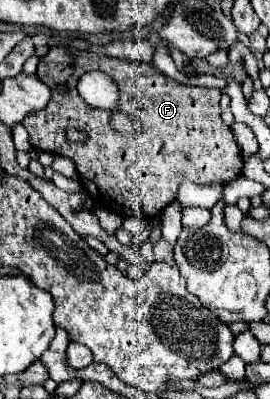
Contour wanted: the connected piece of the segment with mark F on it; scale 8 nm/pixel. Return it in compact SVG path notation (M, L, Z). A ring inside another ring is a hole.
M64 46L50 48L48 54L40 58L36 76L52 90L52 100L44 110L24 118L30 144L38 152L44 150L74 160L82 186L100 208L114 210L124 218L156 218L176 198L176 188L182 182L190 180L194 184L226 184L242 172L244 162L240 148L232 130L220 118L218 90L184 88L176 80L160 74L152 64L144 62L142 66ZM90 70L108 74L116 82L120 92L120 110L128 116L138 116L142 122L140 134L120 134L112 126L112 110L92 108L82 100L76 84L80 76ZM54 86L66 86L66 90L62 92ZM140 106L144 108L144 114L136 112ZM68 128L84 130L90 138L82 144L72 144L64 136Z

